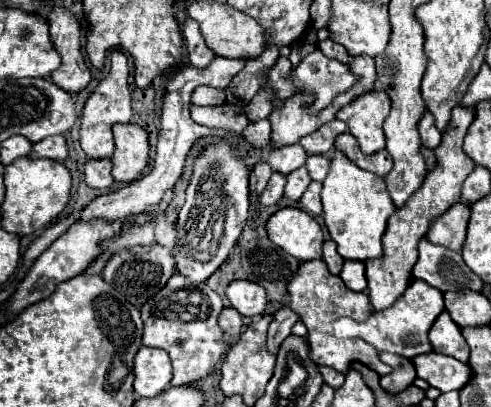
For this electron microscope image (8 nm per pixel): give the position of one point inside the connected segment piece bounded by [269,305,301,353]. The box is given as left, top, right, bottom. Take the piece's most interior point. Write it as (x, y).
(283, 320)

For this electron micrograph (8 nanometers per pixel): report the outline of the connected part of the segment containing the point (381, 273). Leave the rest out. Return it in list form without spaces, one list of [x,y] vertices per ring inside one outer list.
[[[455,107],[453,109],[453,117],[451,117],[451,125],[447,127],[447,135],[443,135],[443,141],[439,145],[439,149],[435,149],[435,155],[437,155],[437,167],[433,171],[427,173],[419,193],[415,193],[415,197],[411,197],[411,201],[403,207],[403,209],[397,209],[387,225],[387,233],[383,235],[383,259],[381,261],[365,261],[365,267],[367,267],[367,295],[371,299],[371,305],[375,311],[383,311],[387,307],[391,307],[409,287],[411,279],[413,279],[413,267],[415,267],[415,261],[417,261],[417,245],[419,241],[427,235],[427,229],[431,227],[431,223],[441,217],[445,211],[451,209],[451,205],[459,203],[461,201],[461,187],[463,187],[463,181],[467,179],[467,175],[475,169],[475,163],[465,155],[463,151],[463,137],[469,129],[473,121],[473,109],[467,109],[467,107]]]

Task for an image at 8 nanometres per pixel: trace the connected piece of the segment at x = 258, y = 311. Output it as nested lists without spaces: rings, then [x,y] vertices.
[[[233,281],[225,289],[231,307],[235,307],[243,317],[263,315],[265,311],[265,289],[253,281]]]

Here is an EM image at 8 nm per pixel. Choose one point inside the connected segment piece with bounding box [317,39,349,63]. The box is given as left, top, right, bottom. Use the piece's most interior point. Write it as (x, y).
(330, 48)

